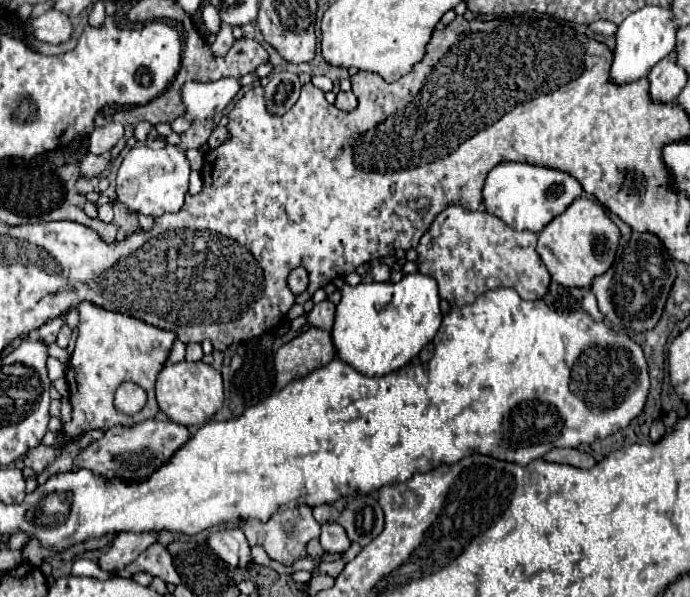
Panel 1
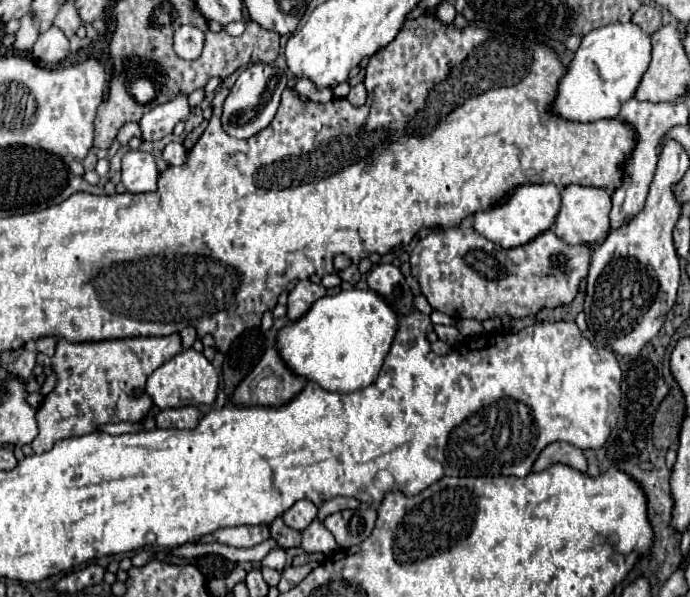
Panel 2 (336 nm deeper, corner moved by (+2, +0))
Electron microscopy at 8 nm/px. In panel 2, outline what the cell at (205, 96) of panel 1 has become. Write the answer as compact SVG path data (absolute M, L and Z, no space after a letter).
M178 95L176 99L156 105L154 109L146 111L144 117L140 119L140 129L142 129L142 139L144 141L160 141L162 137L170 135L174 125L178 121L184 121L190 113L188 101L184 95Z

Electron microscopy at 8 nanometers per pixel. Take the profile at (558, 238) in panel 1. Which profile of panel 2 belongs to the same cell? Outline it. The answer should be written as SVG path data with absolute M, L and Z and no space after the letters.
M568 185L562 191L562 207L560 207L560 213L554 223L556 235L564 237L564 241L568 241L568 245L578 245L578 243L596 245L596 243L604 241L604 237L608 235L610 209L612 209L612 203L610 203L610 193L606 189Z

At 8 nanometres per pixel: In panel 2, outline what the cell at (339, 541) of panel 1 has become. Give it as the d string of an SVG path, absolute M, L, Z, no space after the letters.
M318 519L312 521L312 525L308 525L308 529L302 531L300 547L306 553L324 553L326 557L330 557L332 553L338 551L338 545L336 545L332 533Z

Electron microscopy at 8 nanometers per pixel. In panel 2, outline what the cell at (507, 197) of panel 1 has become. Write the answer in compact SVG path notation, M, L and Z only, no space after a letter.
M522 185L508 197L506 203L496 205L490 211L476 213L474 229L492 243L500 245L502 249L512 249L526 245L540 233L548 231L554 225L558 211L560 211L560 191L556 185Z

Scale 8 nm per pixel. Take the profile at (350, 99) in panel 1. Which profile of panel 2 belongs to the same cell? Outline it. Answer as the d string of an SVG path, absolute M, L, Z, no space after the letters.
M364 83L354 85L354 87L350 89L350 93L348 93L346 99L348 99L352 105L356 105L356 107L364 105L364 103L366 103L366 87L364 87Z

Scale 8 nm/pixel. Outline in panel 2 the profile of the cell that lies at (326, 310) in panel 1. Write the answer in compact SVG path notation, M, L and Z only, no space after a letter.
M300 281L288 295L288 319L296 321L300 319L316 299L324 297L326 295L326 289L322 285L316 285L312 281Z

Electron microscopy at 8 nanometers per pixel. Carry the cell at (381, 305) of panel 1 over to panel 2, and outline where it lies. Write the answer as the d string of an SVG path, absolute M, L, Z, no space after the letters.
M350 289L342 291L338 295L324 295L320 297L300 319L292 321L290 325L284 325L276 333L276 349L280 359L286 363L286 367L298 375L306 377L308 381L318 383L322 389L332 393L352 393L368 387L382 367L384 357L388 355L388 349L392 345L392 337L396 333L396 313L384 305L384 299L378 293L362 291L362 289Z

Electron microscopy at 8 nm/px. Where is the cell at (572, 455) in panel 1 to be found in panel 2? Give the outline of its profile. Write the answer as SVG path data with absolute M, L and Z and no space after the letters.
M556 441L556 443L546 445L542 449L542 453L538 455L532 471L544 471L546 467L550 467L554 463L564 463L580 473L586 471L586 459L584 459L582 451L570 443L564 443L564 441Z

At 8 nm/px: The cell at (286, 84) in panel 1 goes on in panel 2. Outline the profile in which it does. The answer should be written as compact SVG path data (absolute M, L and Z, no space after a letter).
M264 63L248 65L248 69L240 73L240 77L232 85L224 101L222 109L224 131L236 139L248 139L258 131L262 131L266 125L270 125L272 117L276 115L276 109L280 105L280 95L284 89L286 89L286 73L282 69Z

